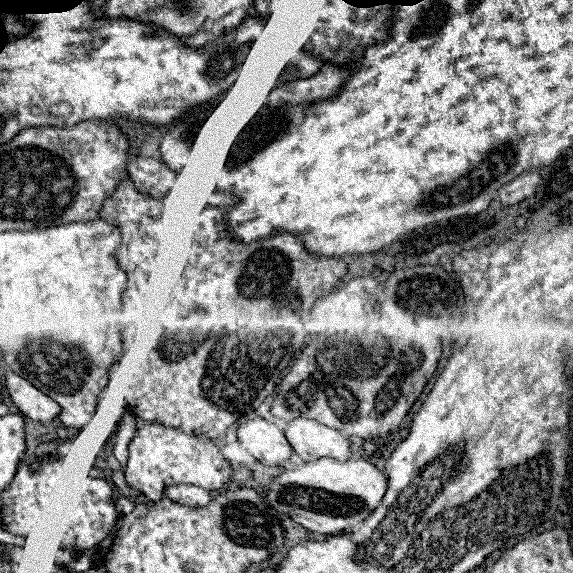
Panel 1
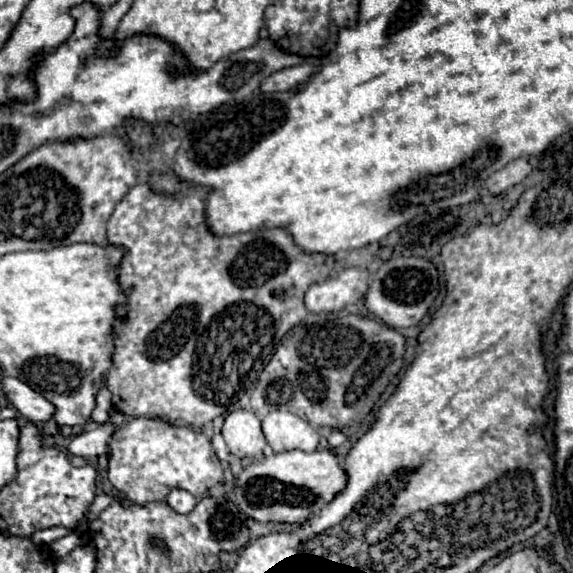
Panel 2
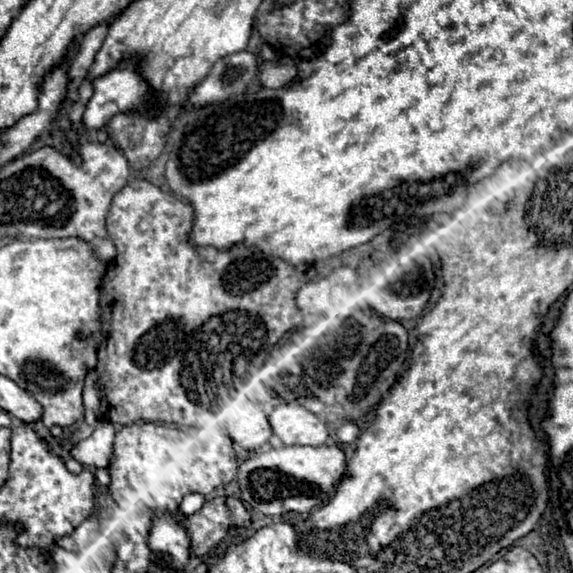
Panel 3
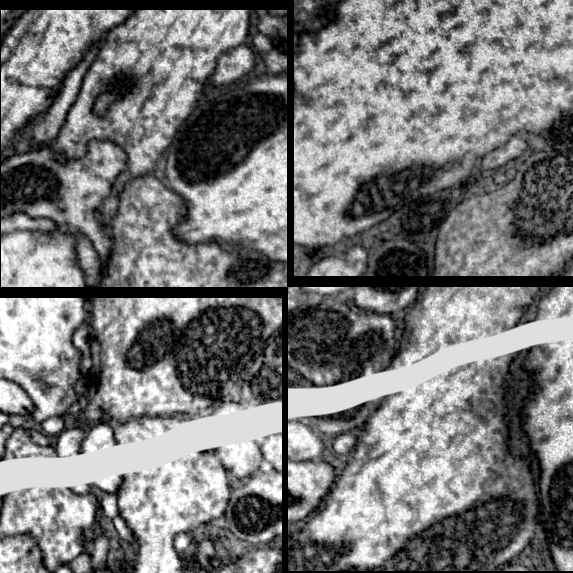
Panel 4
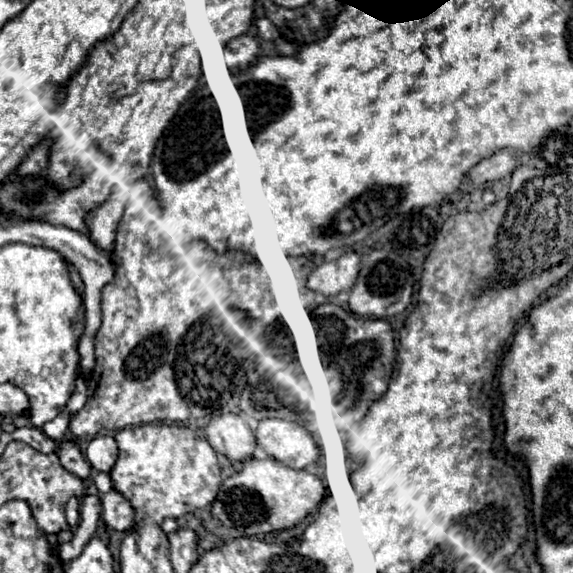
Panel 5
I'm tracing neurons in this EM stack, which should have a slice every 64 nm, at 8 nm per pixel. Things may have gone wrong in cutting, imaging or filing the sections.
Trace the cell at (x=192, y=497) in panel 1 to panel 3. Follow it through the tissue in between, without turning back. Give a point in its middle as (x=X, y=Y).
(x=193, y=502)

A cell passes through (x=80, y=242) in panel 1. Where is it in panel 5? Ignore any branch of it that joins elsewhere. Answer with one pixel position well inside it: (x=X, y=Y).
(x=25, y=328)

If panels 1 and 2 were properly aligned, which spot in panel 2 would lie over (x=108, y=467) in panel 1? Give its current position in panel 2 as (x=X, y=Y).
(x=92, y=458)

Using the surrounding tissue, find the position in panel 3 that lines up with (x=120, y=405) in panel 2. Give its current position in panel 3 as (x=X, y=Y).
(x=113, y=411)

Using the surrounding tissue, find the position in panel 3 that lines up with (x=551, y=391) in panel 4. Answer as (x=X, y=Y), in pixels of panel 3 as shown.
(x=554, y=380)

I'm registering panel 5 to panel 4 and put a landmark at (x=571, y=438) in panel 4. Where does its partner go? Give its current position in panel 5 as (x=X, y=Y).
(x=568, y=434)

